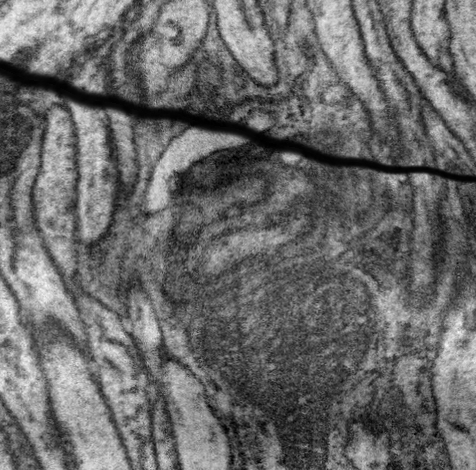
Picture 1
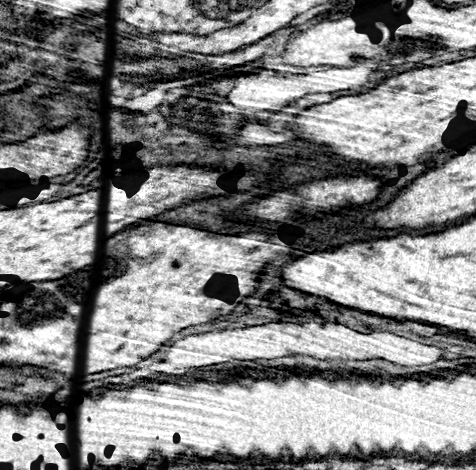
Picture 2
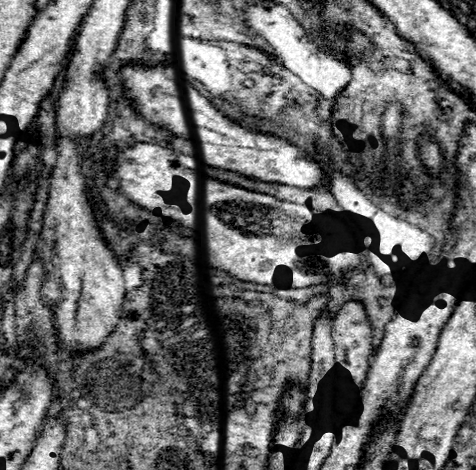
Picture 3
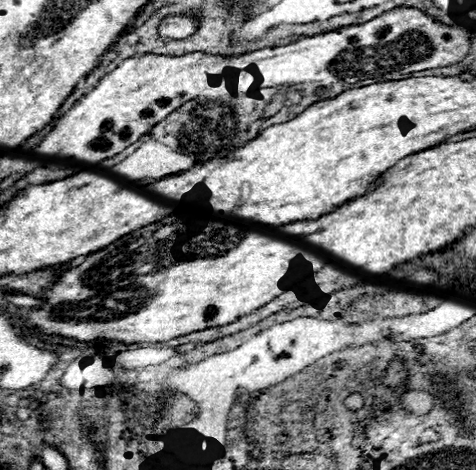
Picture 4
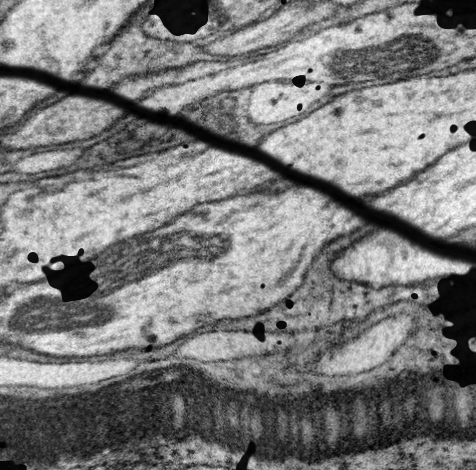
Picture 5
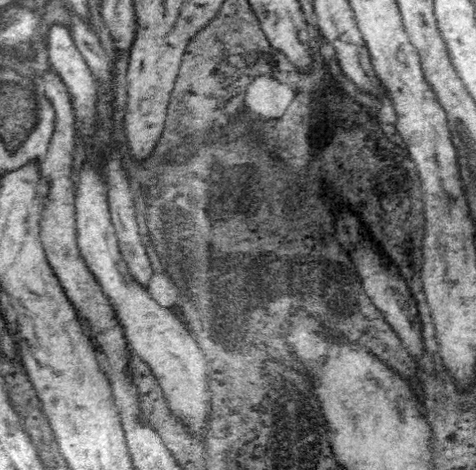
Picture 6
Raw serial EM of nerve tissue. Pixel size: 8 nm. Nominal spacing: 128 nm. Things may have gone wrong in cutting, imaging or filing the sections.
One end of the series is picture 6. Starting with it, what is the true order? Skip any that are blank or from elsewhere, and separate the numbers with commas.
6, 1, 3, 4, 5, 2

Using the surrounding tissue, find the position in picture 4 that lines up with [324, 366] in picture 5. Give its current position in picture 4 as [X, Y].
[328, 344]

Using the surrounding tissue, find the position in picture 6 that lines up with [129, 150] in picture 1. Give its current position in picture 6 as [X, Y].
[122, 150]

